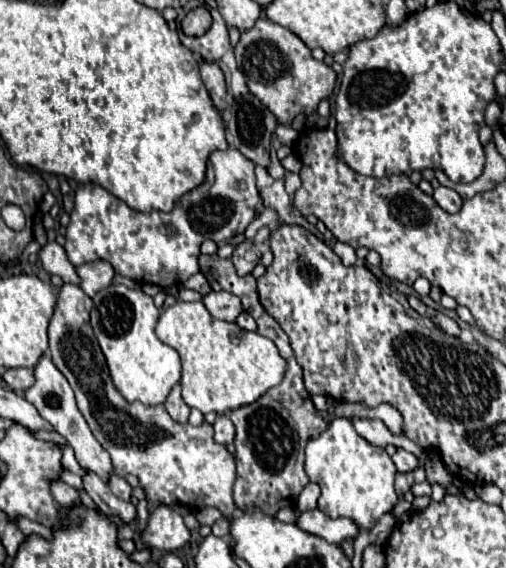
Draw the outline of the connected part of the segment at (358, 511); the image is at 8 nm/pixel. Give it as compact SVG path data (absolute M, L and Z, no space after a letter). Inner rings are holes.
M334 418L318 438L308 440L304 468L308 476L316 478L314 482L322 490L318 508L330 514L330 518L354 518L358 526L372 528L380 516L390 512L398 502L394 492L396 466L392 458L384 448L364 440L348 418Z

